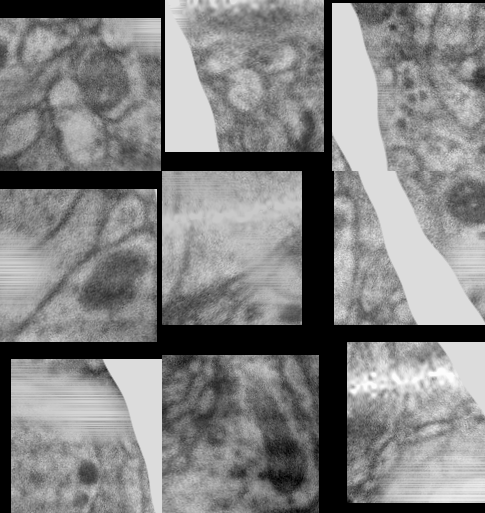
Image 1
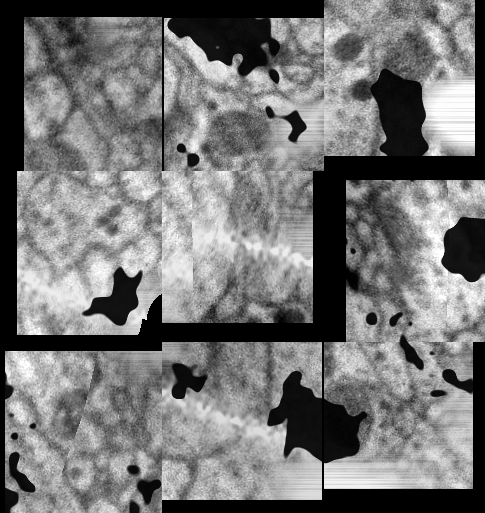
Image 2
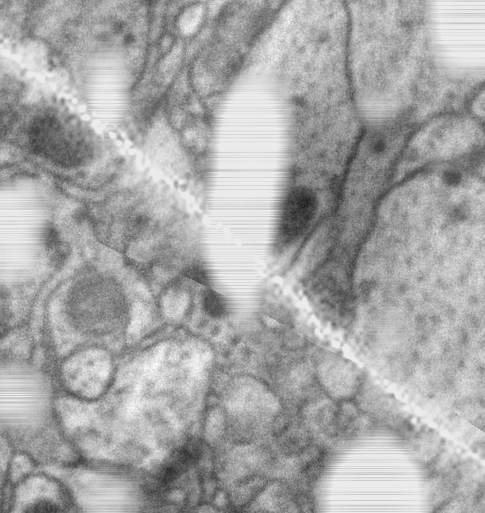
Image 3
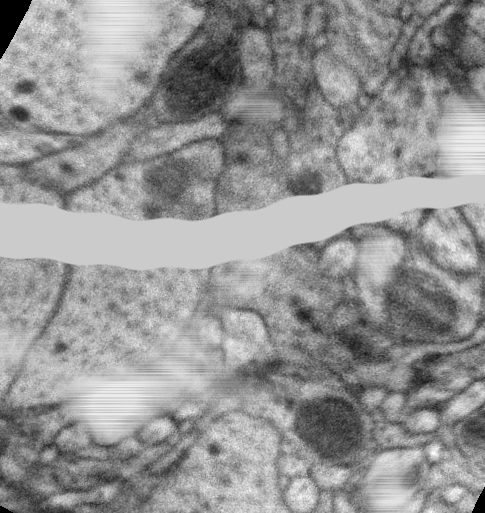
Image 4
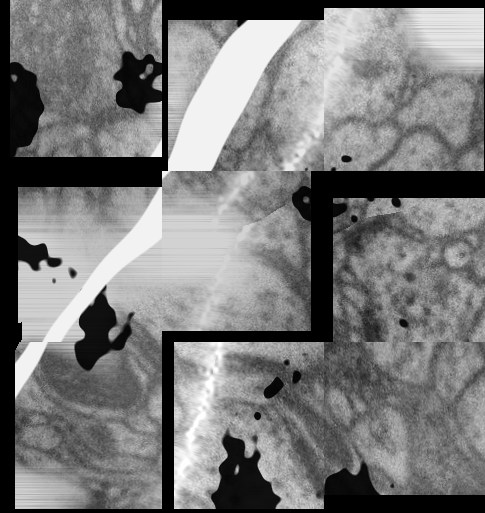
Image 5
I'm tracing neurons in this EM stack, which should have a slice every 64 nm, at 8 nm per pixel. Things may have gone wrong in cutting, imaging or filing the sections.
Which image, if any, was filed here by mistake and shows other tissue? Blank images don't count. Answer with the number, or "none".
5

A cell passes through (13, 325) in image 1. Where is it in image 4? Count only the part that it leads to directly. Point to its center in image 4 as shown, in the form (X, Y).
(60, 172)

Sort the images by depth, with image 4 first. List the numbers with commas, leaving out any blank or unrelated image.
4, 3, 2, 1

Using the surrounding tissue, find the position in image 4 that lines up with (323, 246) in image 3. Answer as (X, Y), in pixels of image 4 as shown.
(160, 136)

